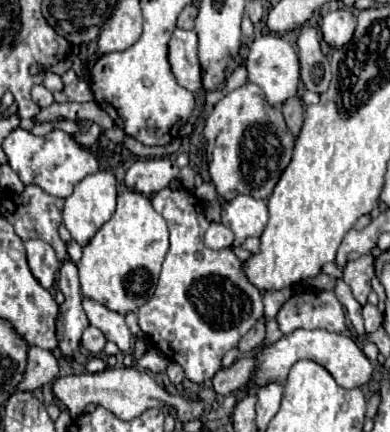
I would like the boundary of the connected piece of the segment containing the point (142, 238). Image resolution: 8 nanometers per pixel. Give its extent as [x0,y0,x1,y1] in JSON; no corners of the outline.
[78,192,168,314]

